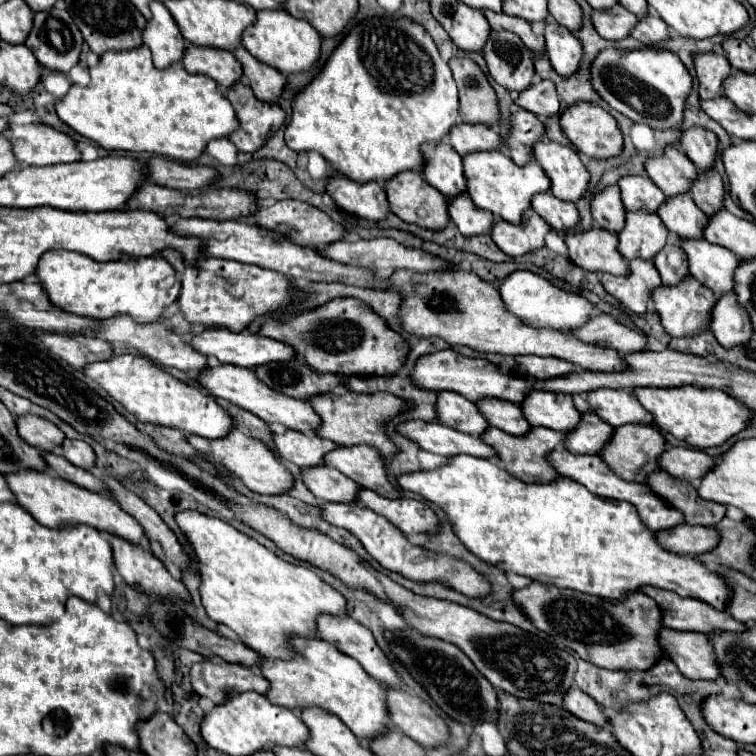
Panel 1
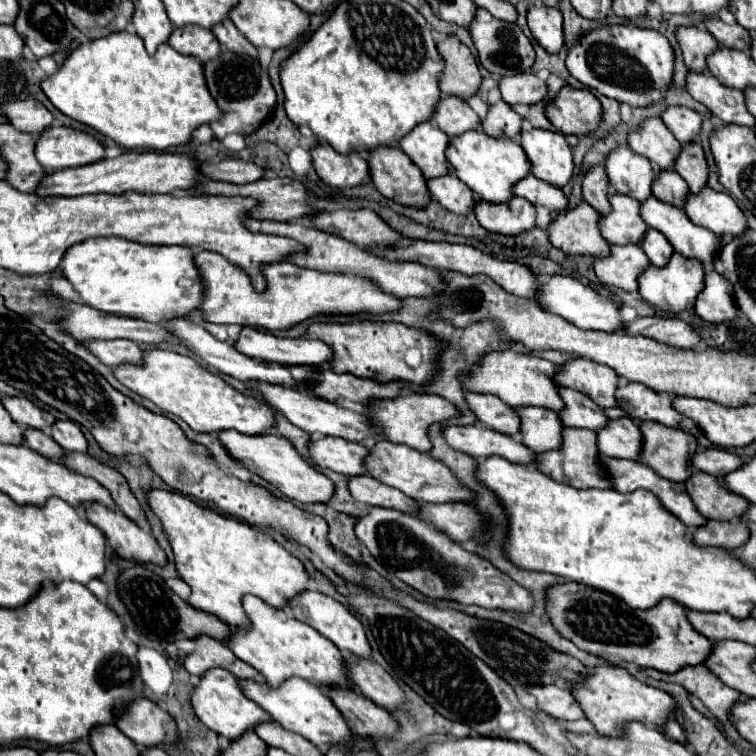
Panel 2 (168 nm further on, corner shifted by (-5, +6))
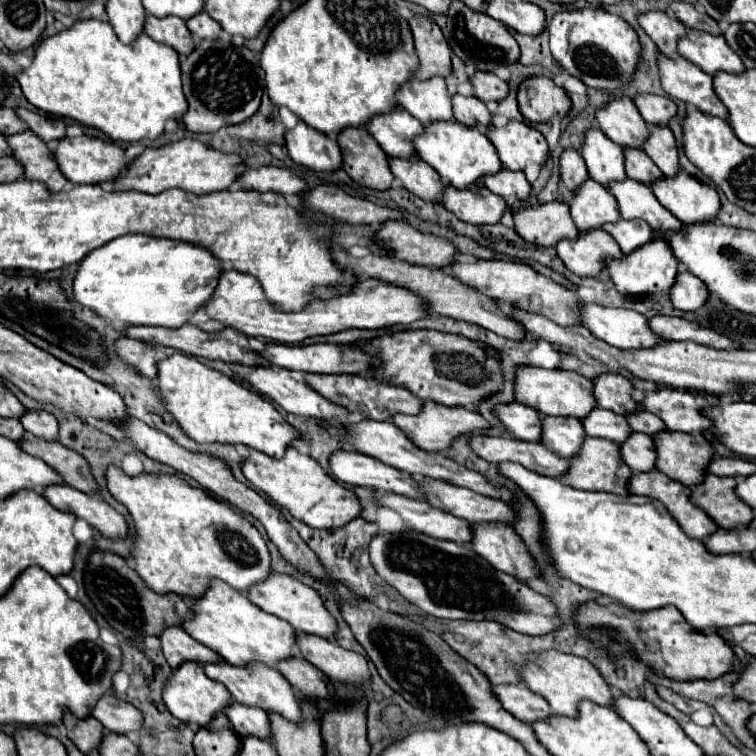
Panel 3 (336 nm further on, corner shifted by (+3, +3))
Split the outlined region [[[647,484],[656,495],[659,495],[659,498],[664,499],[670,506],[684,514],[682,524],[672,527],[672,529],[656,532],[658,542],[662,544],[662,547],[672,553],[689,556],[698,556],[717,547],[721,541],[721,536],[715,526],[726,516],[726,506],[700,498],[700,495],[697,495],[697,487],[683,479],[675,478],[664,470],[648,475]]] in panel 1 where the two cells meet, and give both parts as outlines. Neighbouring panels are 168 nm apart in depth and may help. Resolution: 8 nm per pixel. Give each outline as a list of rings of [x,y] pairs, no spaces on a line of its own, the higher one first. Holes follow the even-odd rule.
[[[664,470],[648,475],[647,484],[659,498],[681,511],[688,525],[715,527],[726,516],[726,506],[700,498],[697,487]]]
[[[683,522],[672,529],[656,532],[662,547],[678,555],[698,556],[712,551],[721,541],[716,527],[688,525]]]

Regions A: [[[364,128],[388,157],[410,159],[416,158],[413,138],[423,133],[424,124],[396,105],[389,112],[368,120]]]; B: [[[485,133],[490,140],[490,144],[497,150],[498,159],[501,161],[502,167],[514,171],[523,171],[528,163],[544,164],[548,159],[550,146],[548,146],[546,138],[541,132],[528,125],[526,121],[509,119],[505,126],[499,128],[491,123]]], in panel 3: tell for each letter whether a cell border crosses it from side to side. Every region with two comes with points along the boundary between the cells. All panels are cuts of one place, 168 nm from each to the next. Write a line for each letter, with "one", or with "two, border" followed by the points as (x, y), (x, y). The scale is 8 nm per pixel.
A: one
B: one

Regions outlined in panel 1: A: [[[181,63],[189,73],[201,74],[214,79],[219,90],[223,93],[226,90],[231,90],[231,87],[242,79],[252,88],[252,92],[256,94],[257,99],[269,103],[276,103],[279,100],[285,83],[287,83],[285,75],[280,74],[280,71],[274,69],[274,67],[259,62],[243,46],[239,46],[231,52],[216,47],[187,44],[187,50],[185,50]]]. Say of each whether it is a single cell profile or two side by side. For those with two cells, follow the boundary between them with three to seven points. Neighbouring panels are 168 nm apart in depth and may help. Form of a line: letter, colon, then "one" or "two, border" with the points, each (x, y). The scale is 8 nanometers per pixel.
A: two, border (230, 52), (236, 57), (242, 67), (242, 78)

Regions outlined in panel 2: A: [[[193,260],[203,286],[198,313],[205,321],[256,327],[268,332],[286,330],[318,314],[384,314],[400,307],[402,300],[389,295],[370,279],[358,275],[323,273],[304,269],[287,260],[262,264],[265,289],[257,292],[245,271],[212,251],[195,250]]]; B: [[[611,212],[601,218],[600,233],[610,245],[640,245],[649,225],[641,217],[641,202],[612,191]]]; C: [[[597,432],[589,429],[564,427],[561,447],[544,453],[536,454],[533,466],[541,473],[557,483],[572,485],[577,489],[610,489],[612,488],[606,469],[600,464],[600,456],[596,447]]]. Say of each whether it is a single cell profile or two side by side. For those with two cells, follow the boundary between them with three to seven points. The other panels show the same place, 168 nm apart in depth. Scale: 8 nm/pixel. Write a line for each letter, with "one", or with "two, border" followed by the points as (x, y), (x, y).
A: one
B: one
C: one

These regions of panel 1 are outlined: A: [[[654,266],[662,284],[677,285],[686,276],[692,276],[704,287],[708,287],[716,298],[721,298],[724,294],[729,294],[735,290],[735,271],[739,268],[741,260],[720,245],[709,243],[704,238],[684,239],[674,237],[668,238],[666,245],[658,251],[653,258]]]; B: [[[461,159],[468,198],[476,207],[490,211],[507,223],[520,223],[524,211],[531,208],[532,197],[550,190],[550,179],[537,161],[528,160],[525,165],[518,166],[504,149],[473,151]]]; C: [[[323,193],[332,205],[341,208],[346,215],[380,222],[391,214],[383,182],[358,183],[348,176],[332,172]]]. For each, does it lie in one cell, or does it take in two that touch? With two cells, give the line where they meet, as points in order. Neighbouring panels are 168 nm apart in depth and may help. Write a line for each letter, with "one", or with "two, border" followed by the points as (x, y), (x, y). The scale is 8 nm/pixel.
A: two, border (676, 239), (685, 254), (689, 275)
B: one
C: one

